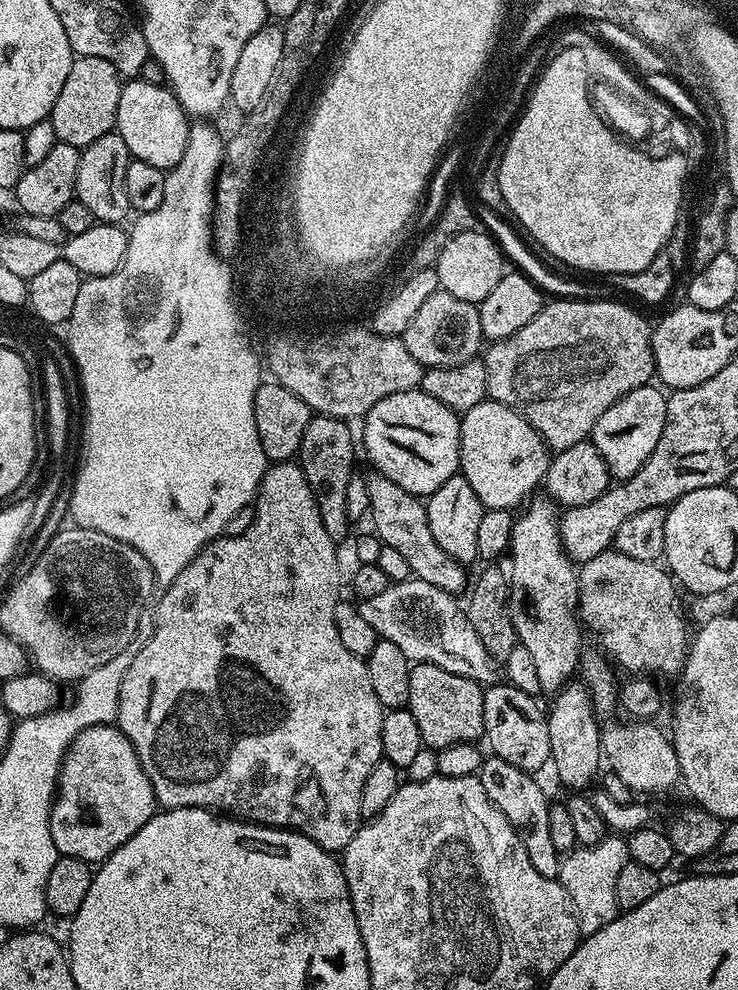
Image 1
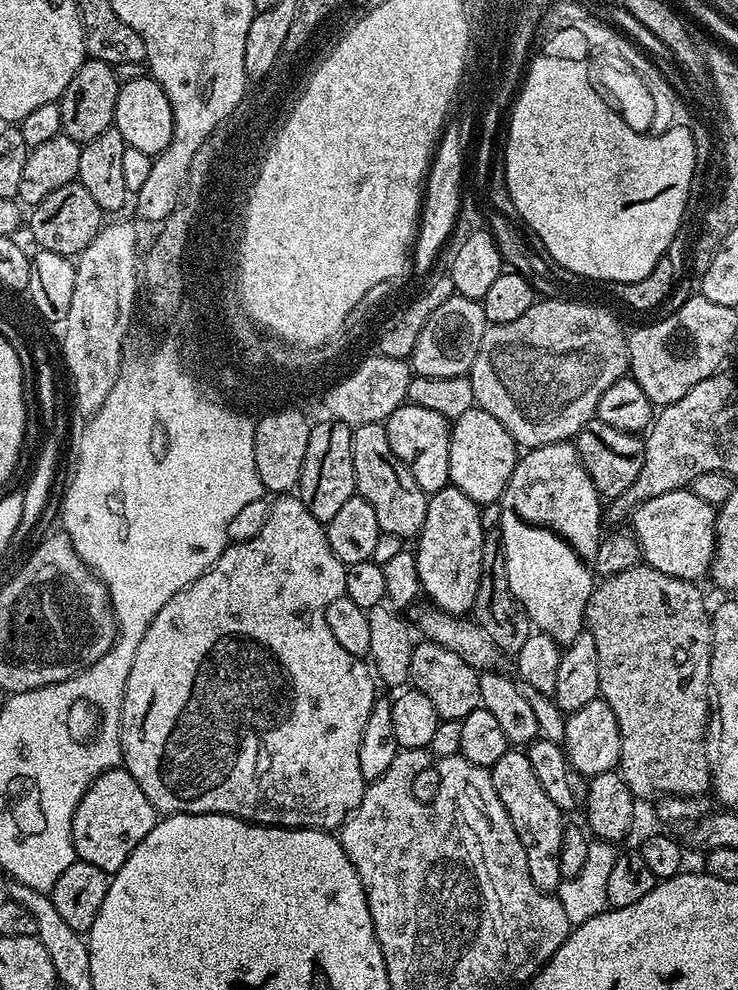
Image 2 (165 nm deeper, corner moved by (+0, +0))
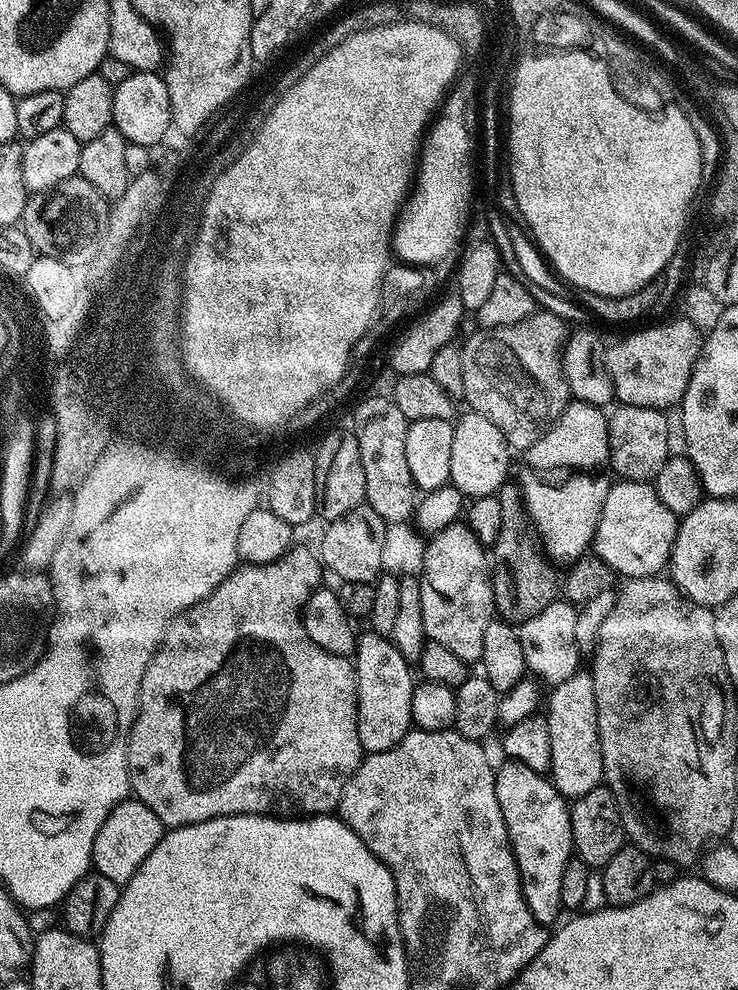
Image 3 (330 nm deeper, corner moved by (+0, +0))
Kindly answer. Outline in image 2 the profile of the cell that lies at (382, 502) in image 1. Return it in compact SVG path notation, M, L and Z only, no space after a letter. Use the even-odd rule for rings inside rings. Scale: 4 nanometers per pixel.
M383 423L357 425L352 433L351 457L354 458L354 474L357 495L367 500L374 509L381 533L396 535L403 540L415 539L425 524L428 509L427 495L414 481L414 476L390 448L388 429Z

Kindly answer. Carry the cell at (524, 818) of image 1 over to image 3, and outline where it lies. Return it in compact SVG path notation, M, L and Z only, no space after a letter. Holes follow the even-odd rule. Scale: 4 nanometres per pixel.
M505 759L503 763L496 768L494 794L498 794L498 810L502 810L502 822L506 822L522 894L536 921L552 926L561 919L560 912L564 908L562 874L566 870L566 862L574 856L570 804L545 773L530 770L530 766L517 760Z

